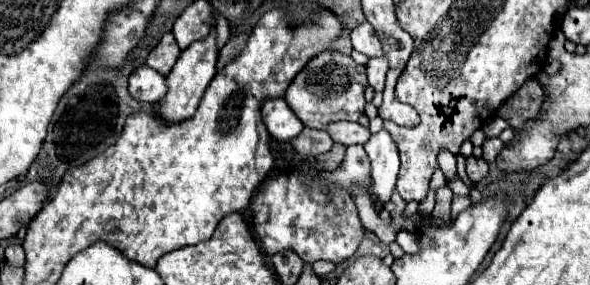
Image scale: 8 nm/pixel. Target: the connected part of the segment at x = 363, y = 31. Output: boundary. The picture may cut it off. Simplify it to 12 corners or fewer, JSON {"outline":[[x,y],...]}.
{"outline":[[367,21],[351,31],[355,51],[381,57],[379,37]]}

